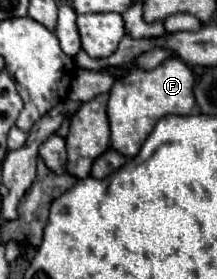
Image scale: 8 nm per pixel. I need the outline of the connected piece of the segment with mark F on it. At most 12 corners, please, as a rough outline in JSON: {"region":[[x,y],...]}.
{"region":[[179,58],[111,88],[111,148],[137,156],[155,122],[193,112]]}

